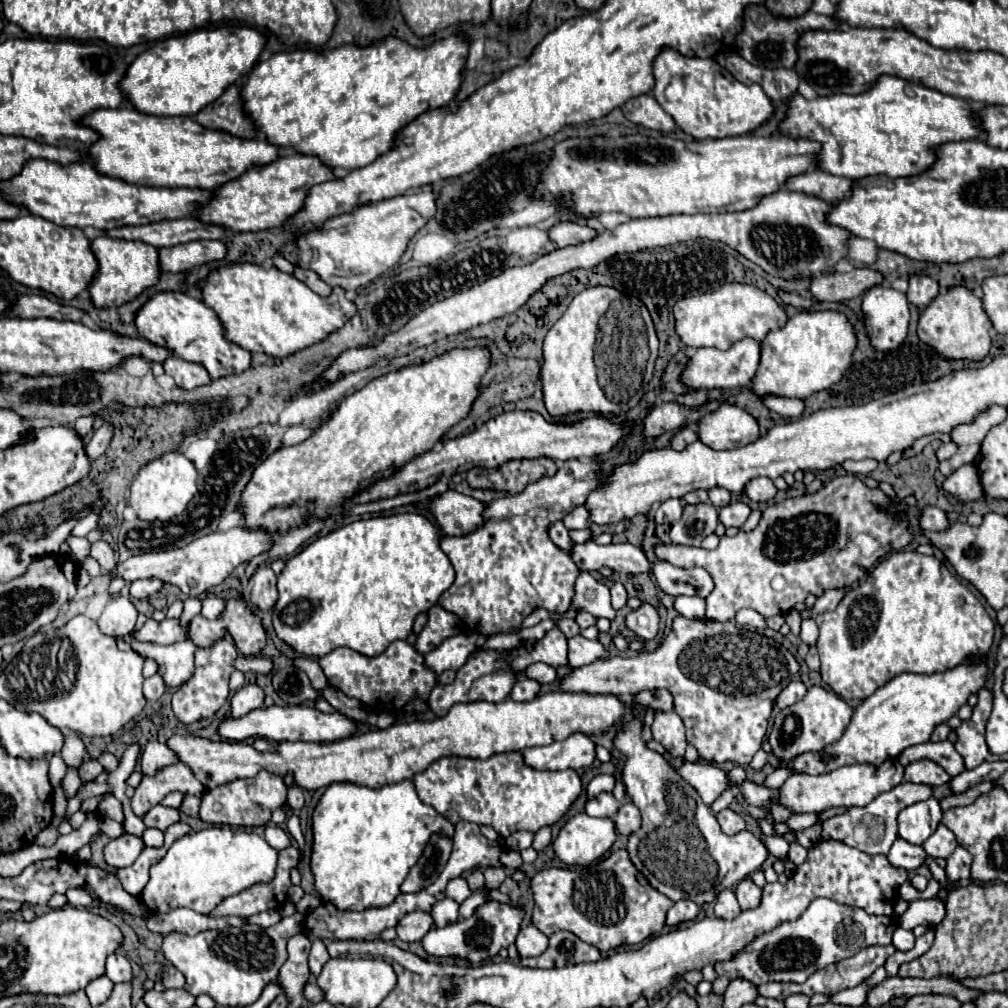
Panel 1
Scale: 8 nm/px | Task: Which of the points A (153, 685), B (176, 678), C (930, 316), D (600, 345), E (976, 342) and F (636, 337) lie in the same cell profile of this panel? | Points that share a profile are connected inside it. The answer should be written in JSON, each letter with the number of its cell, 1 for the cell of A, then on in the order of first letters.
{"A":1,"B":2,"C":3,"D":4,"E":3,"F":4}

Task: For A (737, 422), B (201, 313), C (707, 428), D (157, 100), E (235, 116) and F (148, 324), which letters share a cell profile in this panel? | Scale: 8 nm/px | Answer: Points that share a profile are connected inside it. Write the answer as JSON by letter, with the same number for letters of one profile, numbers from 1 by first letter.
{"A":1,"B":2,"C":1,"D":3,"E":4,"F":2}

